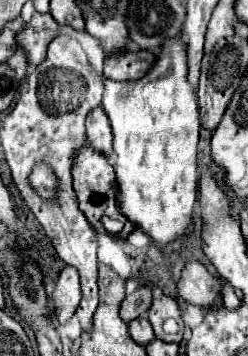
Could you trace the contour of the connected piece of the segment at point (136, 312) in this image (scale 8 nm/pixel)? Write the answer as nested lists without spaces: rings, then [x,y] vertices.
[[[148,285],[138,287],[132,295],[126,295],[126,299],[120,305],[120,317],[128,323],[140,315],[144,315],[152,305],[152,291]]]

